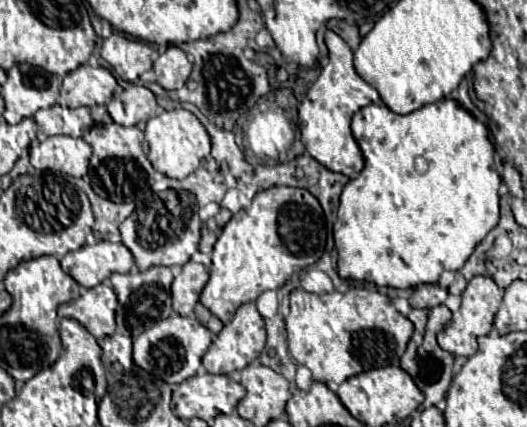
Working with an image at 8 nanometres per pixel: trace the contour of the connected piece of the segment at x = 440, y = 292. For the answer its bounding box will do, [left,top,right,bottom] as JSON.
[410,284,449,308]

